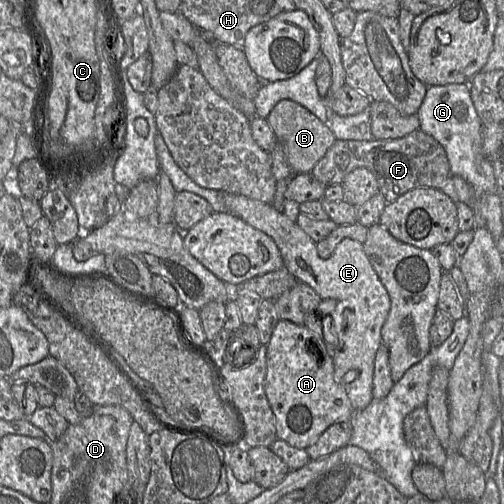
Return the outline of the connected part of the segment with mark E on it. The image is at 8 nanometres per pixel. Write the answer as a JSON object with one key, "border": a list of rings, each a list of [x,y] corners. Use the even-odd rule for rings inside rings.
{"border":[[[223,192],[226,211],[270,236],[277,245],[284,268],[299,282],[309,285],[321,299],[334,299],[337,306],[331,316],[338,336],[336,355],[332,358],[336,381],[345,389],[354,412],[365,409],[373,400],[374,362],[382,345],[381,330],[390,308],[390,296],[372,267],[364,243],[342,240],[328,259],[318,255],[316,243],[272,204],[243,195]]]}

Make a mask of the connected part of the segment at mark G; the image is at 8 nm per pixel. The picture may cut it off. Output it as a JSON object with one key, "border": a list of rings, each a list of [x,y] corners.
{"border":[[[469,84],[429,86],[416,114],[420,120],[419,130],[434,137],[444,148],[452,175],[466,180],[473,190],[475,187],[492,191],[493,162],[483,152],[483,124],[471,99]]]}

